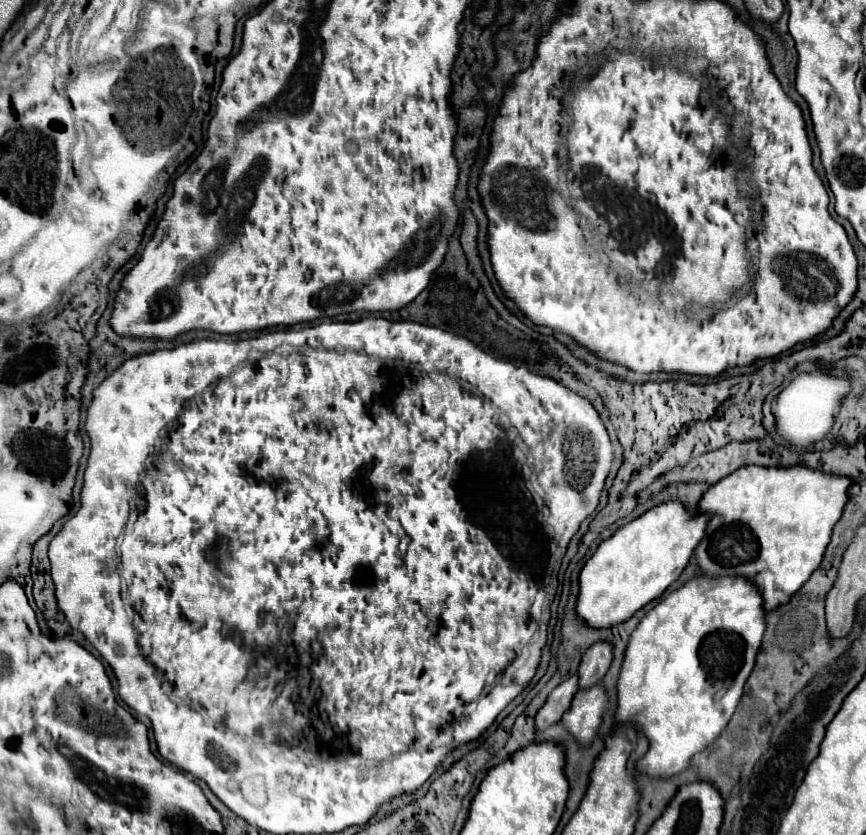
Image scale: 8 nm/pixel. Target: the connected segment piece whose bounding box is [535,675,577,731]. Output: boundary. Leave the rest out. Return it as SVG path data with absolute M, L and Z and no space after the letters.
M577 675L569 677L569 681L563 681L557 689L553 689L549 693L545 705L535 715L537 731L543 731L543 729L555 725L563 717L563 713L569 709L575 693L577 693Z

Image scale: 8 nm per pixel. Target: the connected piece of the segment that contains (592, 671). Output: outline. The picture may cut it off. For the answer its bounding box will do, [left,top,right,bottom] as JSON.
[579,643,613,689]

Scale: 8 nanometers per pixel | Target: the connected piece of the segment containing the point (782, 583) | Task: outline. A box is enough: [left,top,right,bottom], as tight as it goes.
[695,465,849,613]

